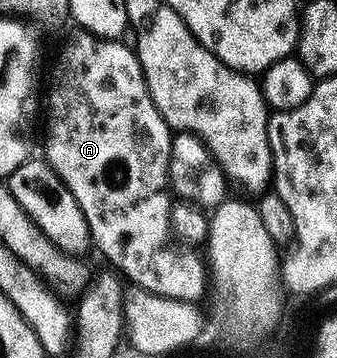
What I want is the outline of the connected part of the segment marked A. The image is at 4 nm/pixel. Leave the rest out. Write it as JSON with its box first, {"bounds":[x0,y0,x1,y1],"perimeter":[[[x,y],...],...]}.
{"bounds":[44,30,199,300],"perimeter":[[[87,30],[76,32],[59,50],[50,72],[50,89],[46,92],[44,159],[62,179],[72,198],[76,198],[90,227],[93,247],[106,255],[111,269],[117,270],[127,281],[130,279],[131,285],[173,300],[190,300],[190,288],[198,284],[199,257],[178,260],[179,249],[170,248],[172,196],[168,191],[166,170],[170,165],[172,130],[148,94],[137,51],[121,39],[106,40]]]}

